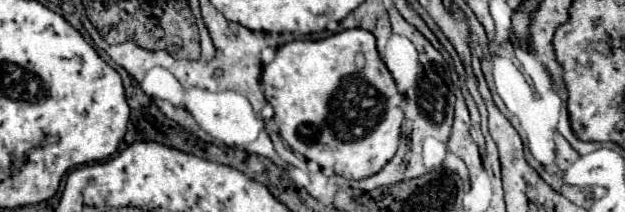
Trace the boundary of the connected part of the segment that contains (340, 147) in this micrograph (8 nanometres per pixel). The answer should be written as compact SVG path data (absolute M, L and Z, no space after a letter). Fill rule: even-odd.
M351 28L321 40L293 40L283 44L277 50L275 60L263 66L261 88L275 110L273 122L279 126L279 134L289 148L303 154L309 144L325 144L337 160L335 174L339 176L353 180L373 176L393 158L397 150L403 122L403 96L397 92L391 72L377 54L373 34L363 28Z

